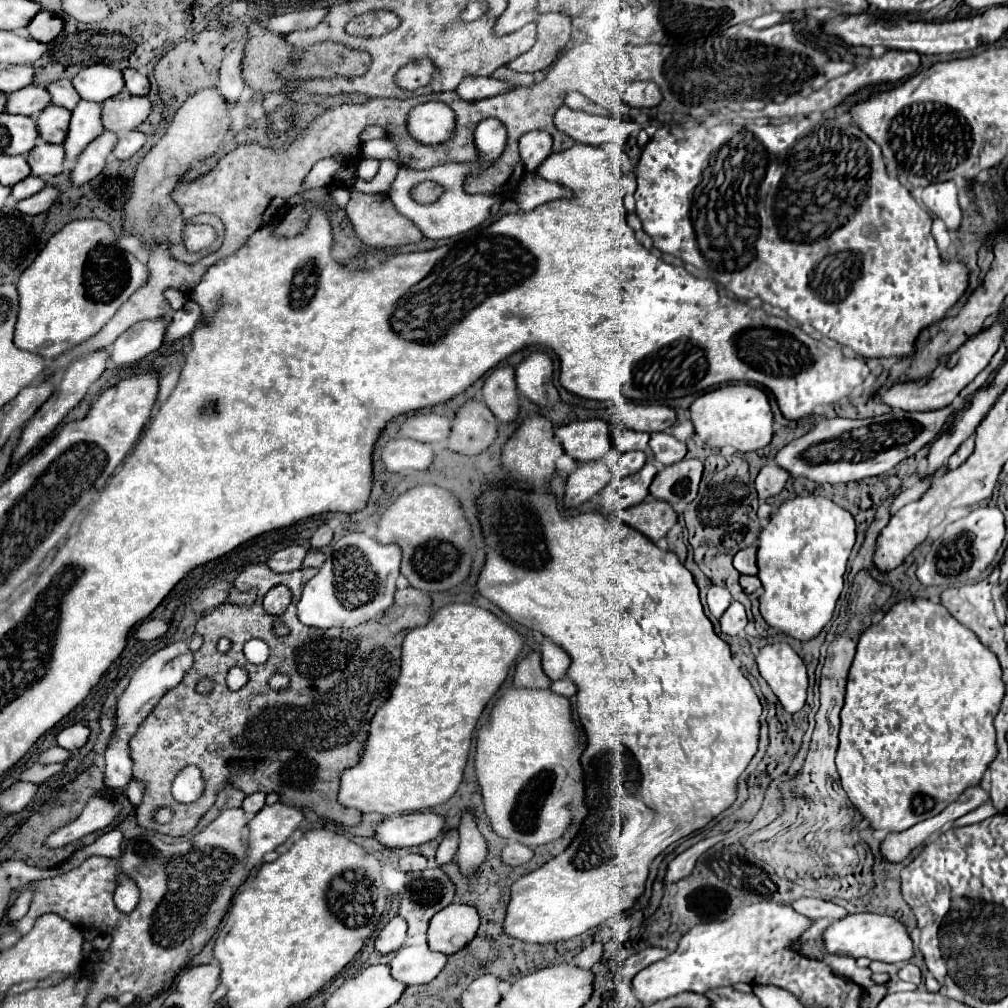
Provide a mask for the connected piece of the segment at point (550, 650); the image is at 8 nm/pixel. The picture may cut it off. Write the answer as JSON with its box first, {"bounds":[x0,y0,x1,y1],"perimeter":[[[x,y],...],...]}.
{"bounds":[541,639,571,679],"perimeter":[[[543,639],[541,643],[541,661],[543,661],[543,671],[547,673],[549,679],[565,677],[571,665],[571,657],[549,639]]]}

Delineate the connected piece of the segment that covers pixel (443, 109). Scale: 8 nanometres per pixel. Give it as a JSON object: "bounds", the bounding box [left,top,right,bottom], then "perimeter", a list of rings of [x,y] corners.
{"bounds":[407,101,455,145],"perimeter":[[[429,101],[409,111],[407,131],[423,145],[441,145],[455,133],[455,113],[441,101]]]}

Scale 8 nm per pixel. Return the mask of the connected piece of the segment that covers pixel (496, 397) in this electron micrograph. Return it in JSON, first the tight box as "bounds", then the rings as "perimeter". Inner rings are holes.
{"bounds":[483,367,519,423],"perimeter":[[[499,367],[483,385],[483,401],[499,423],[513,423],[519,415],[519,397],[515,387],[515,369]]]}

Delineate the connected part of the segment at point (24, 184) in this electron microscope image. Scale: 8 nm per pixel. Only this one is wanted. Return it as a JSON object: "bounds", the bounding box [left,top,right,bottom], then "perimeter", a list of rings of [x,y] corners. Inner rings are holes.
{"bounds":[11,175,45,201],"perimeter":[[[29,175],[27,179],[23,179],[17,185],[13,185],[13,193],[11,195],[13,195],[15,201],[21,201],[21,199],[27,199],[27,197],[39,193],[43,187],[45,187],[45,179]]]}

